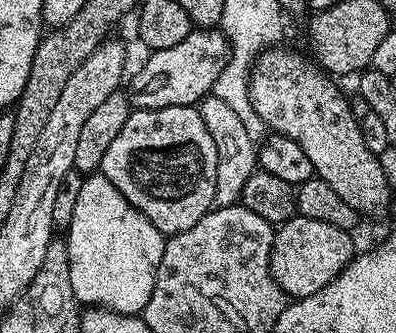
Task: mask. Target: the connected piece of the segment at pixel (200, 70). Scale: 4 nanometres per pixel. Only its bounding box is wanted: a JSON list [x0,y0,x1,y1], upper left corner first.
[129,28,231,110]

